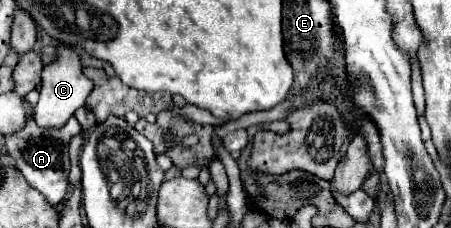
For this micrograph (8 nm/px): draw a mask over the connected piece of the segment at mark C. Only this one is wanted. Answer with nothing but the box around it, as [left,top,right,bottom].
[34,48,92,130]

